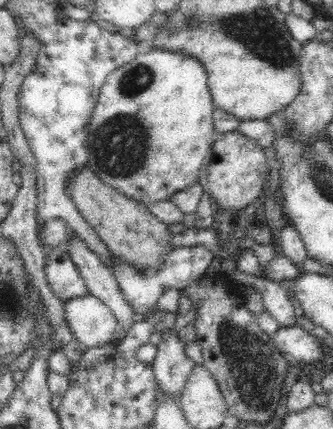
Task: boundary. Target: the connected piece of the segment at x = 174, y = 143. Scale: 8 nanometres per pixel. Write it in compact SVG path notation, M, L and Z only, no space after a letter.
M157 46L142 49L129 63L114 69L101 86L88 125L90 131L86 141L86 167L105 184L143 206L168 200L188 185L198 182L206 167L217 136L213 108L207 70L199 58Z

